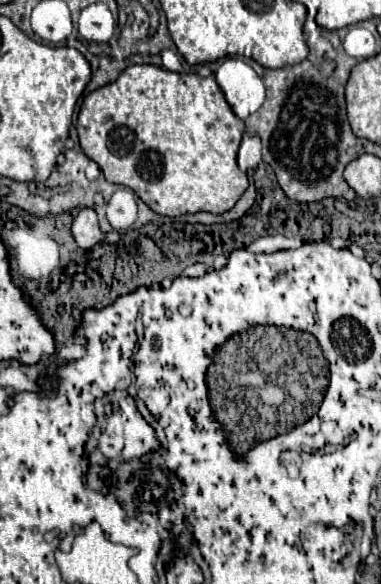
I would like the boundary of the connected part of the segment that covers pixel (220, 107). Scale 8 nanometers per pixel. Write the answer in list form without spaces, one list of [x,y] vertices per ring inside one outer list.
[[[130,65],[126,67],[116,81],[88,93],[82,101],[82,107],[80,107],[80,113],[78,113],[78,137],[80,137],[80,147],[82,151],[100,165],[104,177],[108,183],[118,183],[118,185],[126,185],[130,187],[152,211],[160,213],[160,215],[170,215],[170,217],[176,217],[176,215],[184,215],[184,213],[198,213],[198,211],[208,211],[208,213],[224,213],[224,211],[230,211],[238,199],[242,197],[242,193],[246,191],[248,187],[248,177],[246,173],[242,173],[238,169],[238,163],[236,163],[236,153],[238,153],[238,147],[240,147],[240,141],[242,141],[242,135],[244,135],[244,121],[238,119],[230,105],[226,103],[224,99],[224,93],[220,91],[218,83],[216,83],[216,77],[214,75],[208,75],[207,77],[200,77],[195,72],[191,73],[175,73],[172,71],[166,71],[162,67],[156,67],[156,65]]]

